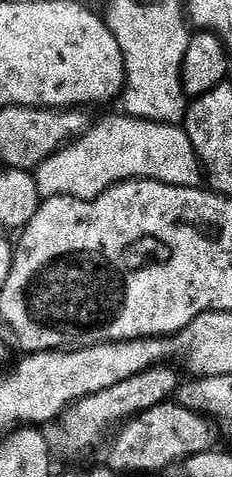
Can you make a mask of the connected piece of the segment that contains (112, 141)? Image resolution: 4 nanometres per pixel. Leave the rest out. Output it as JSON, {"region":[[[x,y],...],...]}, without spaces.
{"region":[[[127,115],[108,117],[91,126],[76,141],[69,141],[34,171],[41,198],[73,197],[93,201],[122,181],[161,181],[167,185],[199,189],[206,174],[190,135],[180,125],[134,119]]]}

